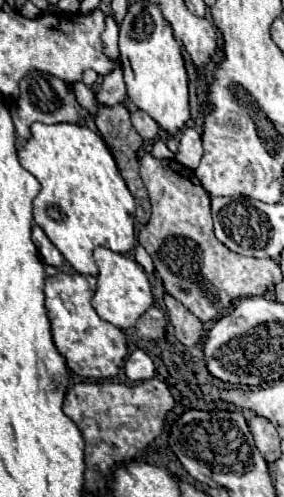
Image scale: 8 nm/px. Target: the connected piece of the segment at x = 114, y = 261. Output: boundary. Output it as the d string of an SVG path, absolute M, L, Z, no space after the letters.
M97 247L93 251L95 263L99 267L97 273L97 289L93 295L93 307L97 315L109 323L113 323L119 329L129 329L135 325L135 321L153 305L153 295L151 295L151 285L147 281L147 275L143 267L133 261L131 257L123 253L115 253L107 247Z

